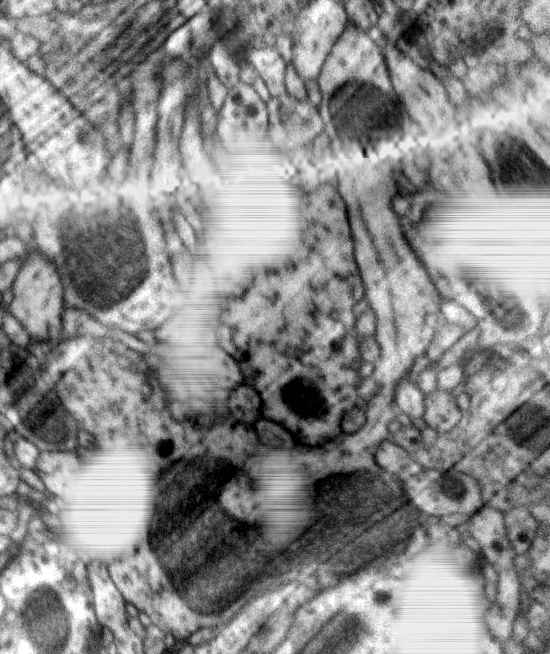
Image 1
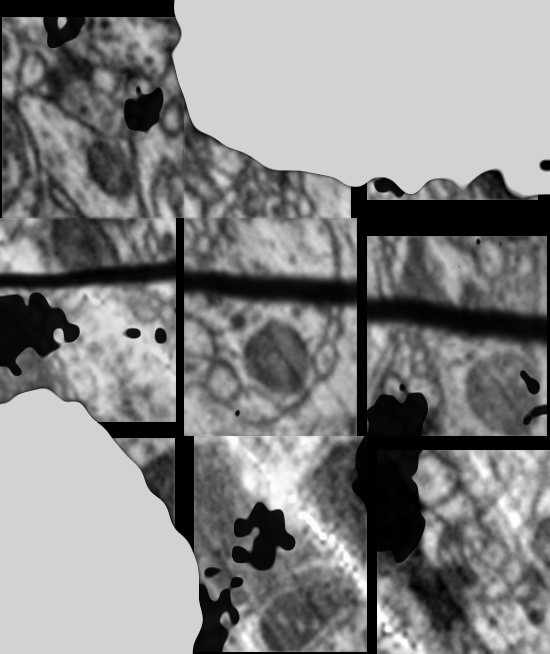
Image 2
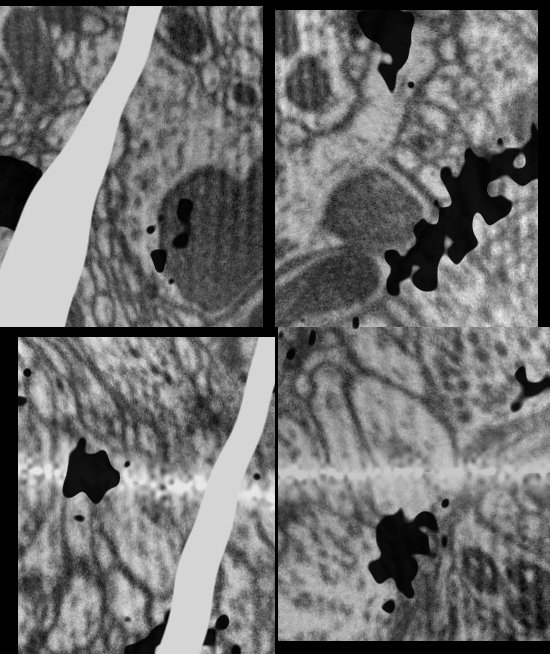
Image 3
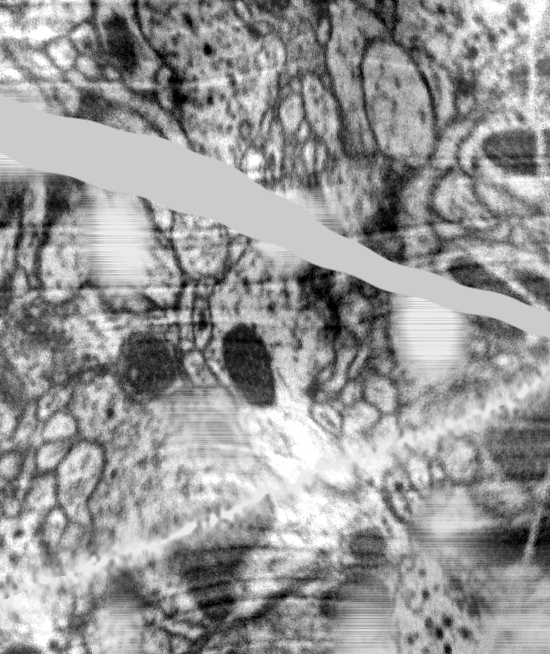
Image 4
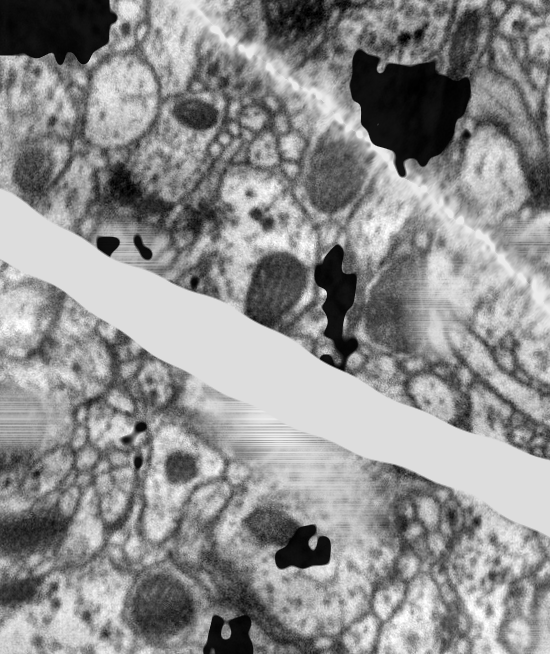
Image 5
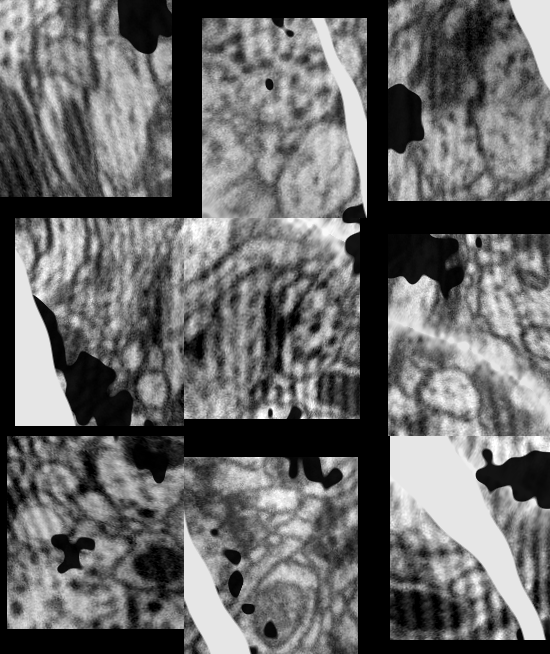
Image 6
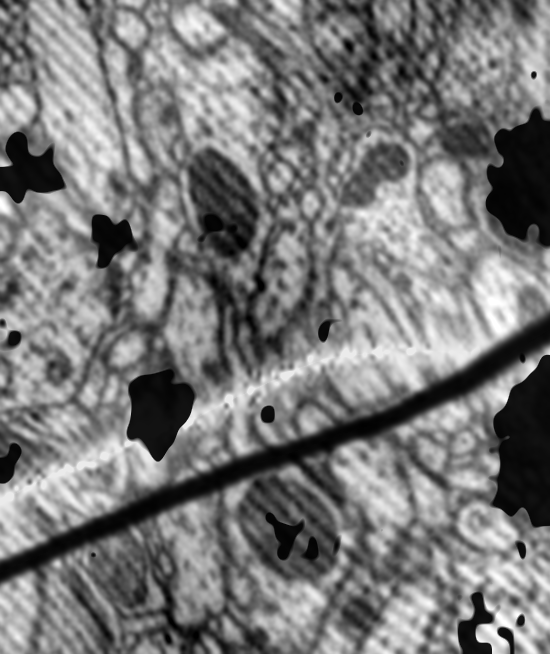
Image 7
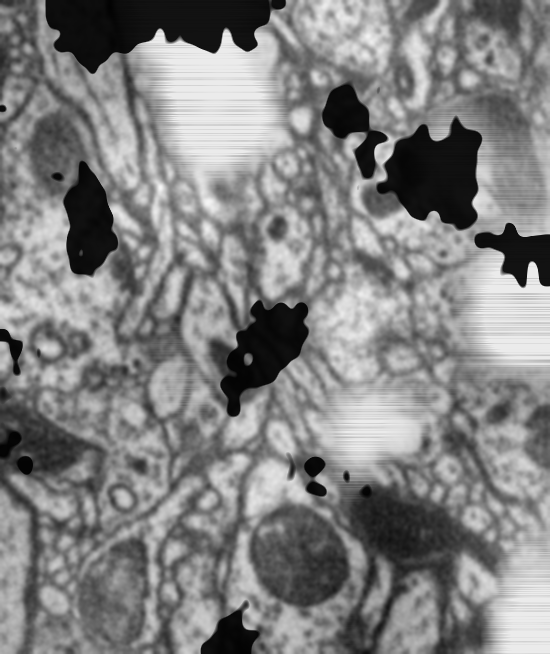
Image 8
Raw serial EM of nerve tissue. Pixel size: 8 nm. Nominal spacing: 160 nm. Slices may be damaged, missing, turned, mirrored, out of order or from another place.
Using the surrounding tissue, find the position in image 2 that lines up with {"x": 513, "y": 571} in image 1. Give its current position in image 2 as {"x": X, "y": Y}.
{"x": 497, "y": 569}

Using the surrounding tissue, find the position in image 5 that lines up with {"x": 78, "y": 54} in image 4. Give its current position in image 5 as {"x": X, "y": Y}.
{"x": 523, "y": 38}

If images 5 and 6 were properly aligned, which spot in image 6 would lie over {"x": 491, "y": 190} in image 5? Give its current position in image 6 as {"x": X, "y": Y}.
{"x": 136, "y": 178}

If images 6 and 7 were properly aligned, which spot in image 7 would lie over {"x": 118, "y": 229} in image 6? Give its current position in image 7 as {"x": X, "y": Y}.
{"x": 333, "y": 46}

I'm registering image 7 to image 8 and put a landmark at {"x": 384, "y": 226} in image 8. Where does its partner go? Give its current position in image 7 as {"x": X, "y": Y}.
{"x": 372, "y": 229}

